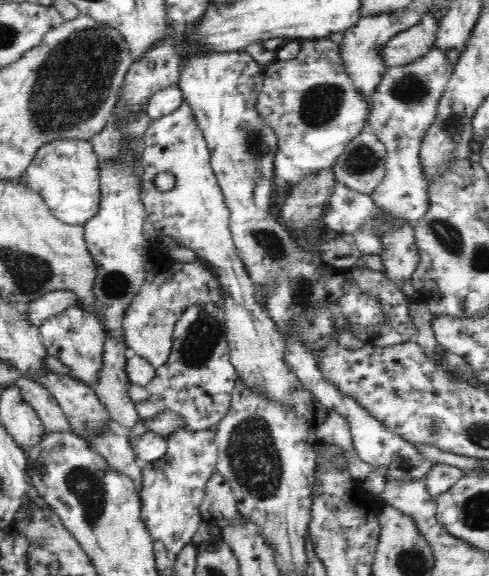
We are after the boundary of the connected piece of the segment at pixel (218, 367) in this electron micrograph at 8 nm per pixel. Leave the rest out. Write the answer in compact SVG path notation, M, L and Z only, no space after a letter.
M205 302L188 306L176 321L173 332L173 347L164 367L158 368L152 382L146 386L128 386L130 399L133 400L140 421L158 417L165 411L172 411L182 417L187 430L198 431L215 428L228 414L232 402L232 391L237 376L230 360L227 324L224 309L220 303Z

